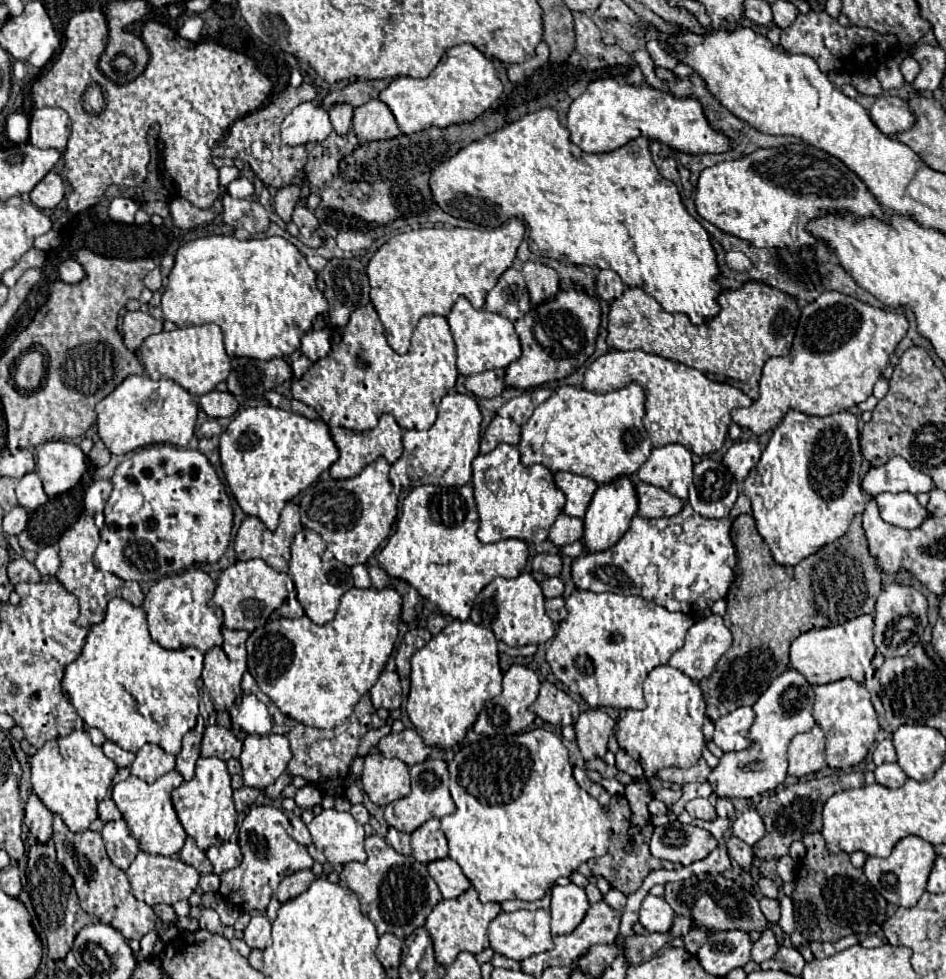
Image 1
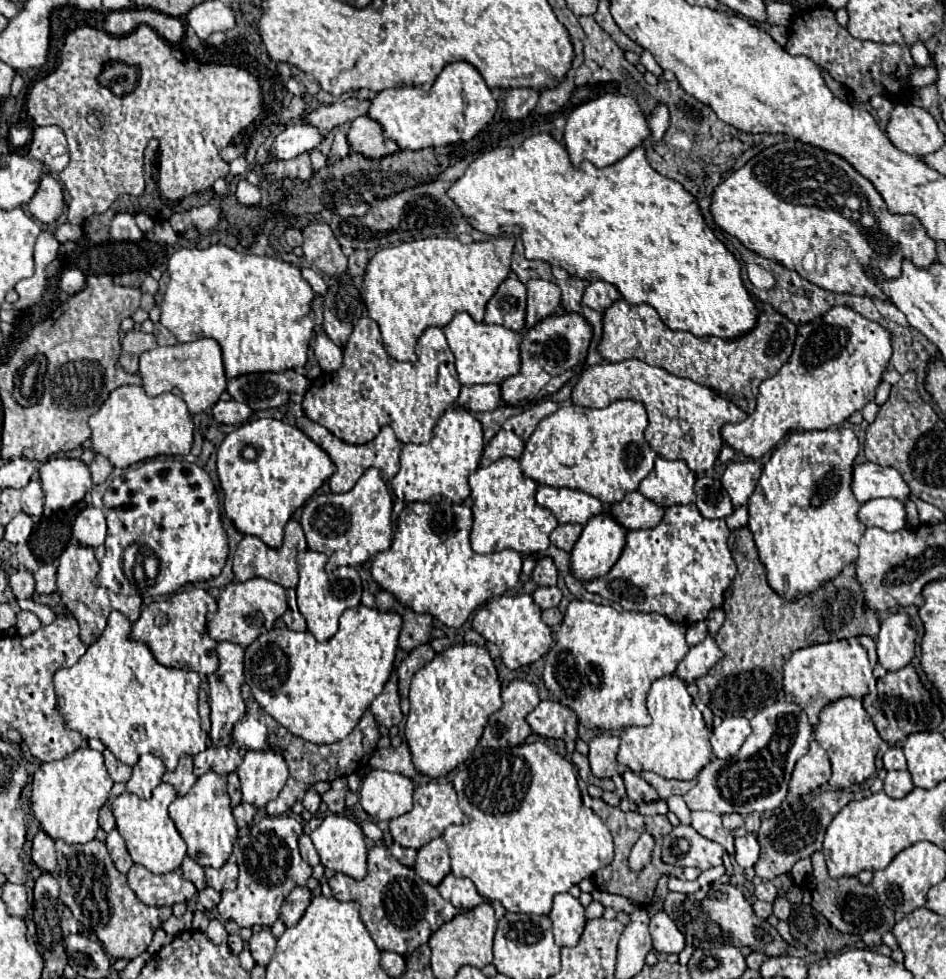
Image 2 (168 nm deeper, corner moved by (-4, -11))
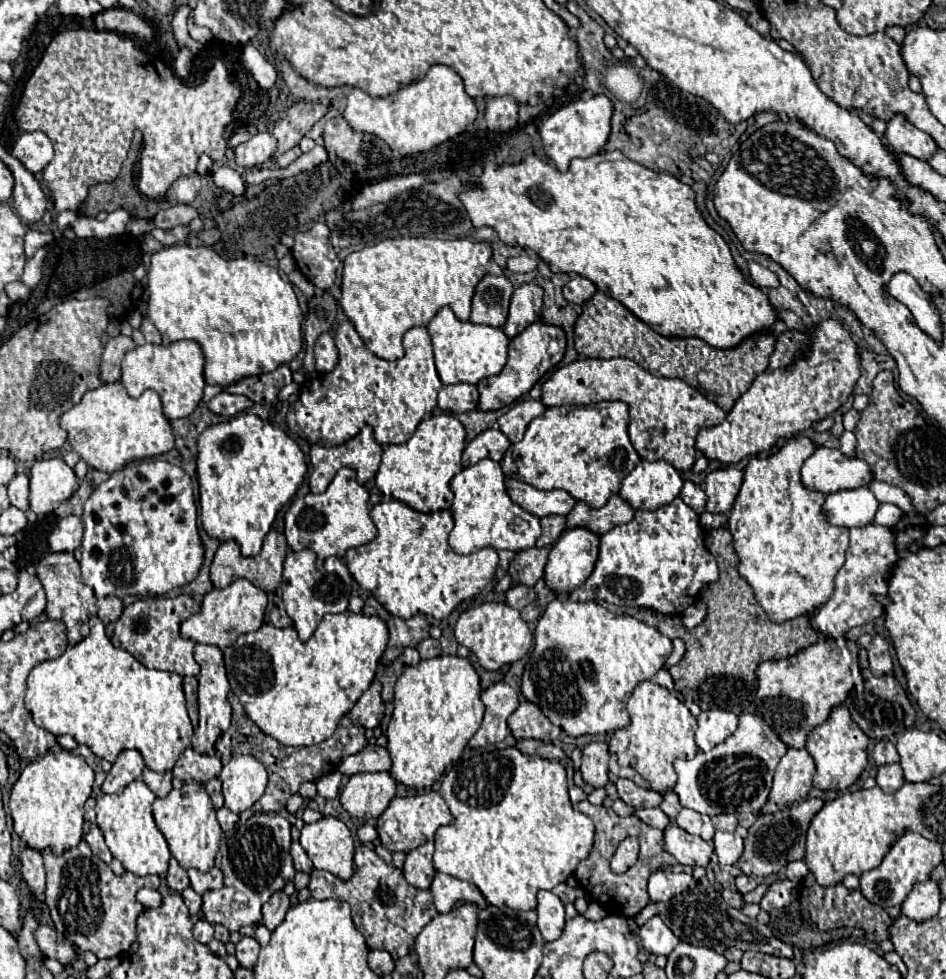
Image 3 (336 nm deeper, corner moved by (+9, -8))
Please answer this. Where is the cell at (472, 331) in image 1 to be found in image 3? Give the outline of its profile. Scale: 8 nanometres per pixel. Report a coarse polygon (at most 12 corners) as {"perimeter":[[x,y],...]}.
{"perimeter":[[441,308],[427,326],[443,384],[477,384],[507,362],[501,328]]}

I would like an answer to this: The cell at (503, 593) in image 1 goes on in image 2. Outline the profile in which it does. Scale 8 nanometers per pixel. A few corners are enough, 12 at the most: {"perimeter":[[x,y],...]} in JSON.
{"perimeter":[[530,595],[482,605],[472,629],[496,643],[502,663],[538,661],[552,631]]}

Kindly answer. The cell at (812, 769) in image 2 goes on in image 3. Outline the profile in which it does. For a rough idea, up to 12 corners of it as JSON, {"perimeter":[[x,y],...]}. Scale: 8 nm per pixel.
{"perimeter":[[789,748],[769,800],[793,804],[813,788],[813,756]]}

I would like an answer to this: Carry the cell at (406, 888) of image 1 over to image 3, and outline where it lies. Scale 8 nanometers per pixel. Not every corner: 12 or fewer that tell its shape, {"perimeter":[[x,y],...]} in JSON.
{"perimeter":[[365,844],[355,874],[313,870],[315,900],[345,900],[367,946],[393,960],[439,914]]}

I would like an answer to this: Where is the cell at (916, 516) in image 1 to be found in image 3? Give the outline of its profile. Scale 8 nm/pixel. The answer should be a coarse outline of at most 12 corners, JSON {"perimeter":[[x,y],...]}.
{"perimeter":[[869,488],[827,494],[823,510],[835,526],[867,526],[879,500]]}

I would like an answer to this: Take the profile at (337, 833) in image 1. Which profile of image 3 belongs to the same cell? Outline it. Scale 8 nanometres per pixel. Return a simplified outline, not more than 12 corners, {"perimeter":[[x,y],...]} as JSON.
{"perimeter":[[335,816],[305,824],[317,870],[353,876],[353,838]]}

